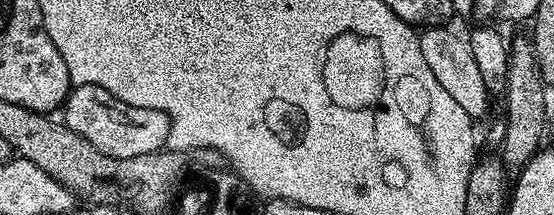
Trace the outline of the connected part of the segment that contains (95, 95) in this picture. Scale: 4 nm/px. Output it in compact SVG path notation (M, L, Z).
M93 84L75 85L62 105L63 112L63 123L67 124L70 130L74 130L74 134L82 134L82 138L86 138L86 142L90 142L90 146L98 146L98 150L102 150L102 154L110 154L114 158L138 158L138 154L161 151L168 143L172 125L171 118L162 110L130 106L126 102L114 98L114 94L110 94L110 90L102 90L102 86Z

